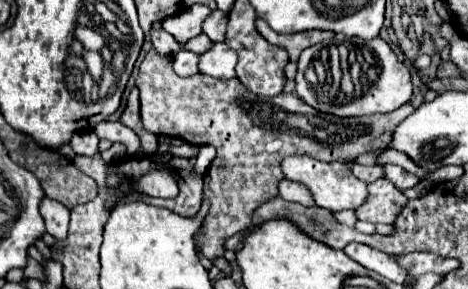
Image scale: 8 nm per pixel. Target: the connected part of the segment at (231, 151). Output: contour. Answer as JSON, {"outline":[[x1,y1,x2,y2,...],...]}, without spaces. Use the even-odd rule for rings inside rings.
{"outline":[[154,49,146,53,144,61,140,63,140,73,136,79,140,89,140,121,144,131,154,135,168,135,186,139,190,145,214,145,216,157,210,163,206,177,204,177,204,193,202,199,210,201,210,211,206,213,198,233,194,235,194,243,202,247,206,259,220,257,224,253,224,239,230,235,240,233,252,223,252,213,268,199,276,197,274,183,282,181,284,175,280,171,280,161,286,155,294,153,308,153,320,161,354,161,360,153,370,149,382,149,392,141,394,129,414,113,412,105,402,105,392,113,376,113,376,115,362,115,362,117,334,117,320,113,306,105,296,95,280,93,278,97,260,97,250,93,236,77,230,81,222,81,218,77,206,77,204,73,196,73,194,77,178,77,172,69,172,57,160,57]]}

